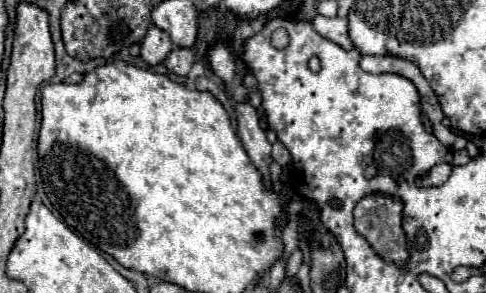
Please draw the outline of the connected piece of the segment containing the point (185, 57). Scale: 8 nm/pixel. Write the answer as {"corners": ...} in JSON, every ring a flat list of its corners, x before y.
{"corners":[[176,47,174,51,170,51,170,55,166,57,164,63,166,63,168,71,172,71,172,73,176,73,180,77,186,77,190,67,192,67,192,63,194,63,194,51]]}

